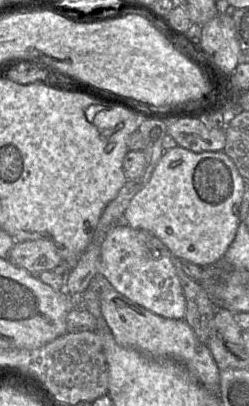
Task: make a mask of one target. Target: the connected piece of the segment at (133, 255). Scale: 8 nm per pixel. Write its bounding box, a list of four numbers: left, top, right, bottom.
[99,222,186,319]

